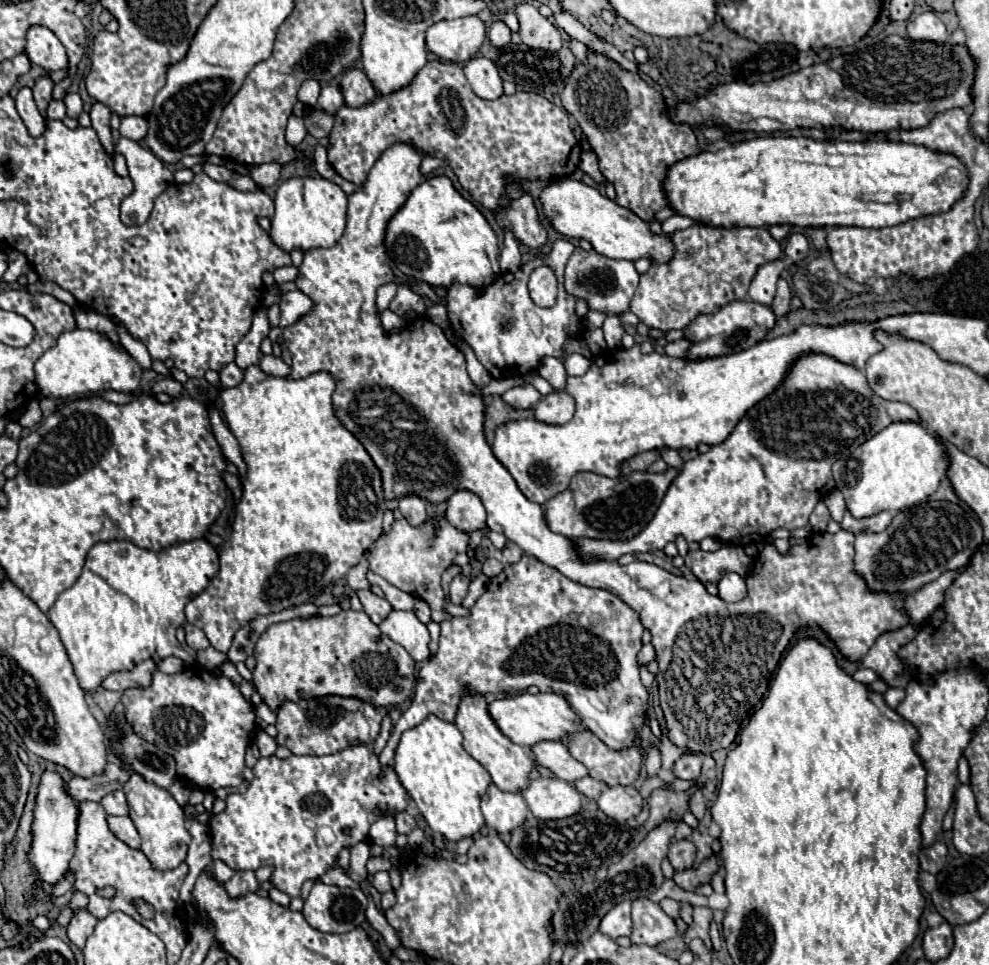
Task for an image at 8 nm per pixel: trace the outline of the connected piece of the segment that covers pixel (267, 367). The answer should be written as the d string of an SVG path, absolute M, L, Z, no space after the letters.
M262 356L260 360L260 370L270 374L270 376L286 376L290 372L290 366L284 364L282 358L276 356Z

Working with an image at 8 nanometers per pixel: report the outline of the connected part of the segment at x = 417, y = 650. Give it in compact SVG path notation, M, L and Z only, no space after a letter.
M392 610L390 616L380 624L380 630L394 642L402 644L406 652L416 660L428 660L428 642L430 634L426 624L422 624L414 612L402 612L402 610Z

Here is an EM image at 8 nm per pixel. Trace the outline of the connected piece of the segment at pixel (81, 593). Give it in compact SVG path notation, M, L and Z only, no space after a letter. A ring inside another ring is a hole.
M128 540L94 544L80 578L48 610L48 618L56 626L74 664L80 688L96 692L106 676L130 670L130 664L148 658L176 656L206 670L224 664L224 654L212 646L194 652L176 640L176 628L186 622L184 606L210 584L216 572L218 554L206 540L174 544L162 552L138 548ZM92 574L98 574L106 584L92 584Z

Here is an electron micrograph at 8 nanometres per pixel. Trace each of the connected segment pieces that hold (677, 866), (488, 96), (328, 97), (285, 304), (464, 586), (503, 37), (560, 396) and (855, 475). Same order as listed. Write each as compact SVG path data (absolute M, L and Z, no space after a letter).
M676 840L670 846L668 858L670 858L674 870L686 870L686 868L690 868L694 864L696 848L694 848L694 844L690 840Z
M470 58L464 66L464 74L472 86L472 90L484 100L496 100L502 96L502 78L498 76L498 68L488 58Z
M324 86L314 108L316 108L316 110L322 110L322 112L328 112L328 114L336 114L336 110L338 110L342 104L344 104L342 92L340 92L336 86Z
M294 290L294 292L282 294L278 306L280 306L280 326L286 328L312 308L312 300L300 290Z
M462 574L454 576L452 582L450 582L450 594L448 594L448 600L450 600L452 604L460 604L460 602L464 600L466 592L468 592L468 584L470 584L470 578L468 578L468 576L462 576Z
M494 20L490 24L490 30L488 30L488 38L494 46L502 48L506 44L510 44L510 28L502 22L502 20Z
M552 392L534 406L534 418L544 424L566 424L574 416L574 400L566 392Z
M894 422L882 432L874 434L870 440L866 440L860 448L852 452L852 456L844 460L836 460L832 474L836 488L842 492L846 500L846 508L854 518L868 518L882 510L904 510L916 504L922 504L928 500L930 494L936 492L940 480L946 476L948 470L948 456L942 446L920 422Z

